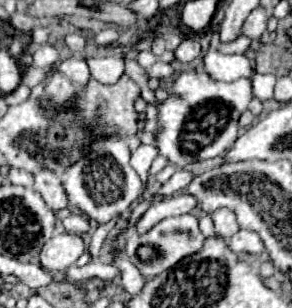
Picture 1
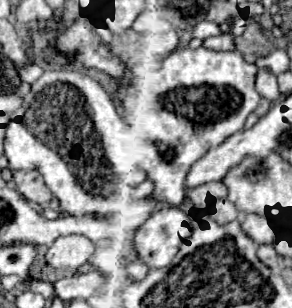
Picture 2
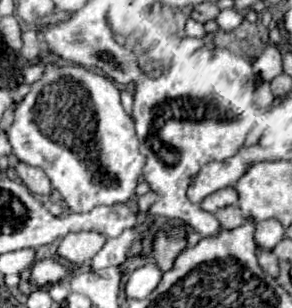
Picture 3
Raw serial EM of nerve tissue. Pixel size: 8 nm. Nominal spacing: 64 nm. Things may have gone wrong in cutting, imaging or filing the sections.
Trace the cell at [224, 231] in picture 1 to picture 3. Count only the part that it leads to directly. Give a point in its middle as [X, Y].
[231, 217]

